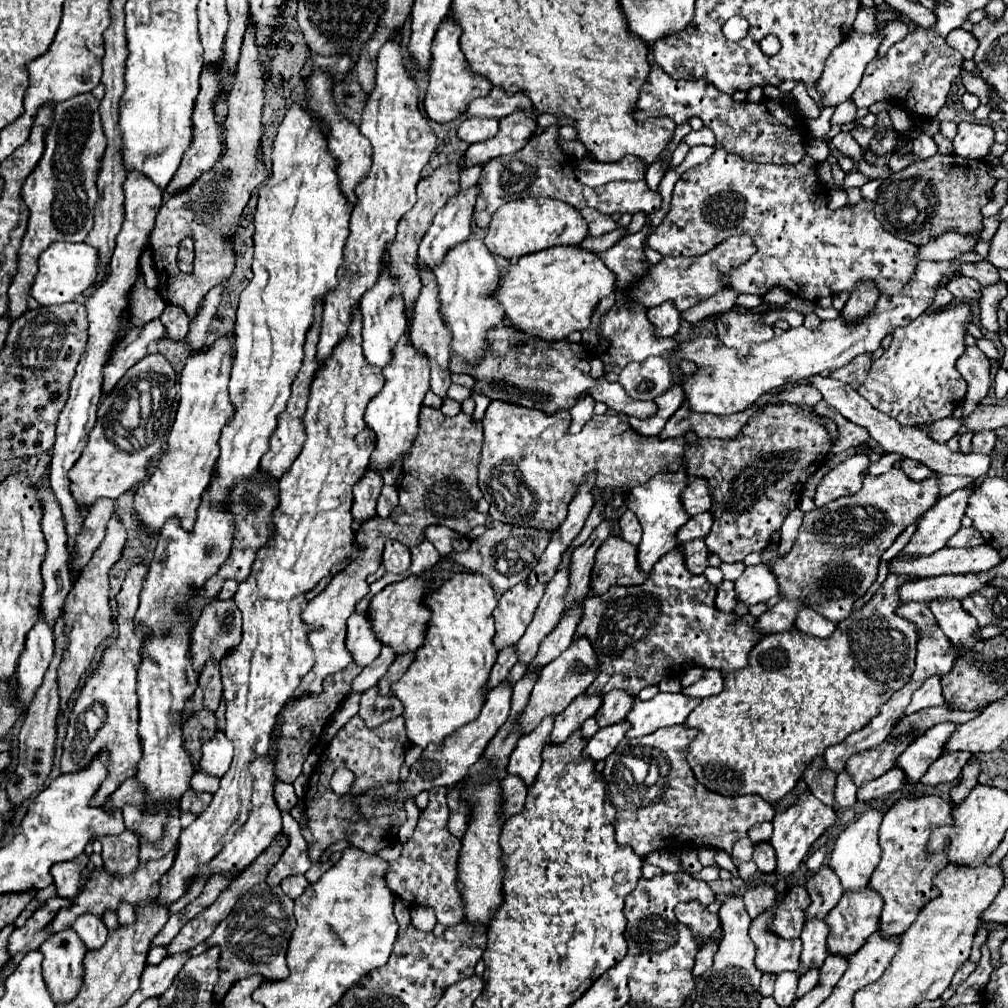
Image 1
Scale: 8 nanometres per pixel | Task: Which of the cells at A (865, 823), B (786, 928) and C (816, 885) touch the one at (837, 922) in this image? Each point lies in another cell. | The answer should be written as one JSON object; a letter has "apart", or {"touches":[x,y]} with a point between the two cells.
{"A":{"touches":[856,891]},"B":"apart","C":{"touches":[834,905]}}

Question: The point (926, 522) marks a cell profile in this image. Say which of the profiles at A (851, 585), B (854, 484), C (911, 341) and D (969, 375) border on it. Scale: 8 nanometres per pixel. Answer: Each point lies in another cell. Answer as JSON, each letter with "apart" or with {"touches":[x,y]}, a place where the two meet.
{"A":{"touches":[930,508]},"B":"apart","C":"apart","D":"apart"}

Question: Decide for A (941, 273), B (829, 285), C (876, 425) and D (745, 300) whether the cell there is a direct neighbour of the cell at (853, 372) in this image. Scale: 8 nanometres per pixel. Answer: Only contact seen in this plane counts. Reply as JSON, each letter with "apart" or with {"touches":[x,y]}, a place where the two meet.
{"A":{"touches":[851,360]},"B":"apart","C":{"touches":[843,382]},"D":"apart"}

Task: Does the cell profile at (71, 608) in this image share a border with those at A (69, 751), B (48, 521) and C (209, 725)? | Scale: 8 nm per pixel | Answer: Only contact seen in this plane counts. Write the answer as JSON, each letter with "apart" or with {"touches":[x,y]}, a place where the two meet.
{"A":{"touches":[114,631]},"B":{"touches":[66,597]},"C":"apart"}

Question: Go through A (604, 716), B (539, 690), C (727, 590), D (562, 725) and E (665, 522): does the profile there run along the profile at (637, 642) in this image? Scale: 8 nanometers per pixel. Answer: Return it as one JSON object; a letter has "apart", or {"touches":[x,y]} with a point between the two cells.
{"A":{"touches":[621,691]},"B":{"touches":[592,648]},"C":{"touches":[717,606]},"D":{"touches":[593,694]},"E":{"touches":[662,556]}}

